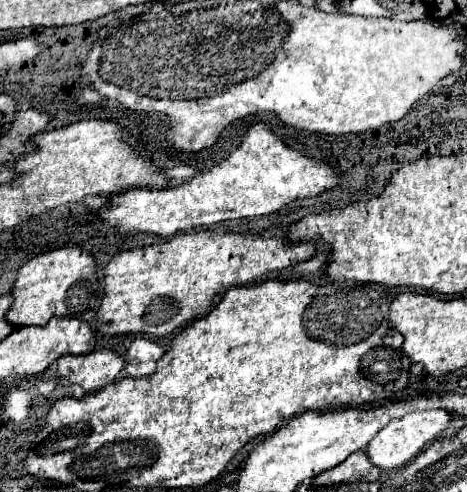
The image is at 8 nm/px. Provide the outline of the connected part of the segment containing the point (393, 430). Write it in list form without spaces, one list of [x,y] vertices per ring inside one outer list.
[[[425,409],[425,411],[413,411],[407,413],[401,419],[393,419],[389,421],[367,445],[365,453],[369,457],[369,461],[379,467],[381,471],[389,471],[389,469],[401,469],[403,465],[407,465],[411,459],[417,457],[417,453],[429,445],[431,441],[439,439],[445,435],[447,427],[451,425],[451,415],[443,409]]]

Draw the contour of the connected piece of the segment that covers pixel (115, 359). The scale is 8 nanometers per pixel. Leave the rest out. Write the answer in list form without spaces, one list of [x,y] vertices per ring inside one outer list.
[[[99,349],[85,355],[61,355],[57,359],[57,375],[93,393],[113,383],[123,365],[123,359],[115,351]]]

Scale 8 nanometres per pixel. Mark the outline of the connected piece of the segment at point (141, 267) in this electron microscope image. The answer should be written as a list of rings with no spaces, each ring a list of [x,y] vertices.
[[[197,231],[197,233],[183,233],[173,235],[163,243],[155,243],[143,249],[123,251],[111,259],[105,269],[105,297],[101,309],[97,313],[99,319],[99,333],[103,335],[169,335],[175,329],[183,329],[197,319],[207,317],[215,307],[219,295],[223,297],[231,287],[241,287],[257,277],[287,269],[295,263],[309,261],[319,251],[317,243],[289,243],[281,237],[259,237],[259,235],[239,235],[233,231]]]

